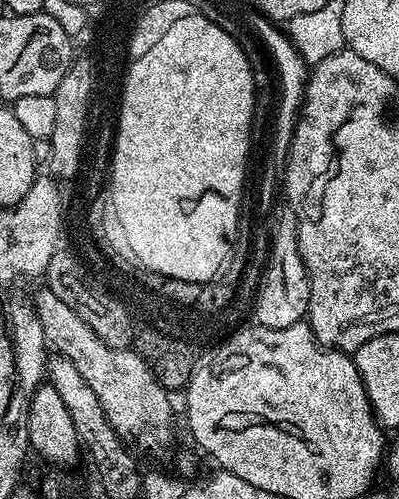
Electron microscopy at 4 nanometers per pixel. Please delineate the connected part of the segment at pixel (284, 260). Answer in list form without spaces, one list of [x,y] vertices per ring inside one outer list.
[[[290,206],[282,207],[276,207],[273,212],[275,233],[269,239],[269,255],[253,303],[254,323],[261,328],[284,328],[298,324],[306,317],[309,306],[311,283],[299,249],[299,223]]]

